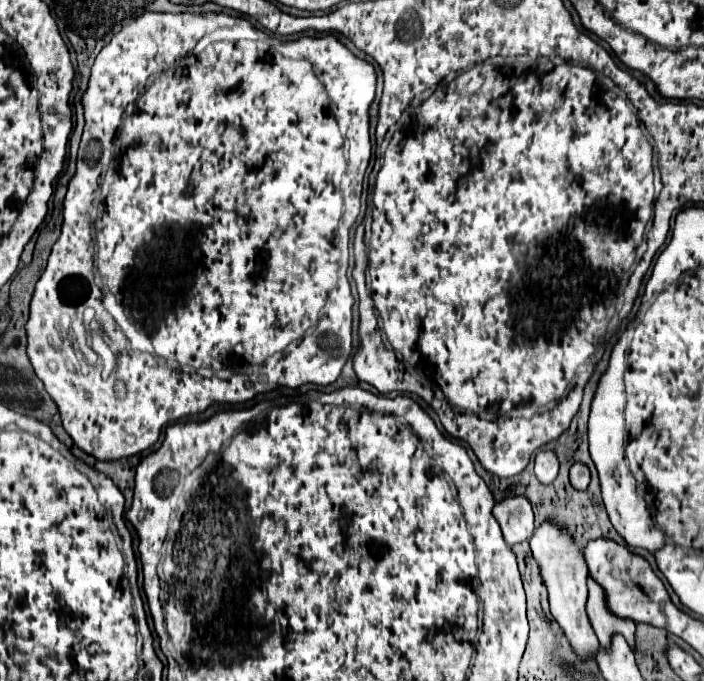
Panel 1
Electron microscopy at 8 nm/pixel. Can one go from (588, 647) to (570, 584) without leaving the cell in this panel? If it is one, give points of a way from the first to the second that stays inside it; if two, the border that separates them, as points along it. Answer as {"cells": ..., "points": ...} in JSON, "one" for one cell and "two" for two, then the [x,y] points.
{"cells":"one","points":[[576,632]]}

